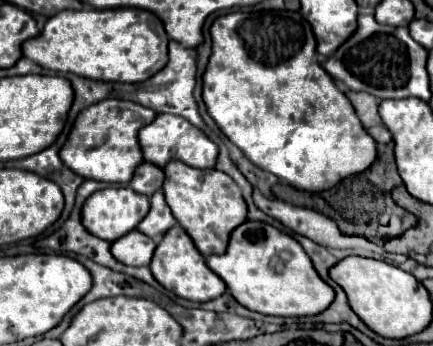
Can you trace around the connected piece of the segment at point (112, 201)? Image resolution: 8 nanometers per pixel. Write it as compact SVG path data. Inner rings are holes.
M120 187L120 189L102 189L90 195L82 207L82 225L90 229L92 235L104 239L104 241L116 241L124 233L132 231L148 213L150 201L146 195L140 195L132 191L130 187Z

